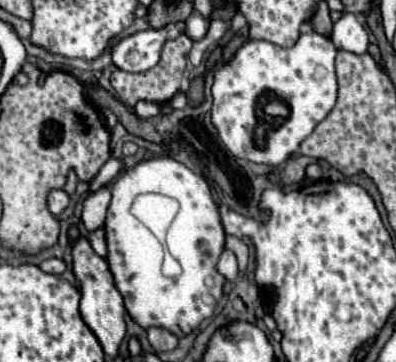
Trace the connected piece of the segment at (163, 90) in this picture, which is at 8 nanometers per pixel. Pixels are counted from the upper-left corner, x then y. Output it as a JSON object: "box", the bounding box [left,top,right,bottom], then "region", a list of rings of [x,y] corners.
{"box":[112,33,192,107],"region":[[[182,33],[178,39],[172,39],[170,43],[164,45],[160,61],[152,69],[148,69],[144,73],[126,73],[122,69],[116,69],[112,73],[112,87],[116,89],[120,101],[128,107],[134,107],[140,99],[154,101],[154,103],[164,103],[164,101],[172,99],[180,91],[182,73],[186,69],[186,53],[190,51],[190,47],[192,47],[192,41]]]}

